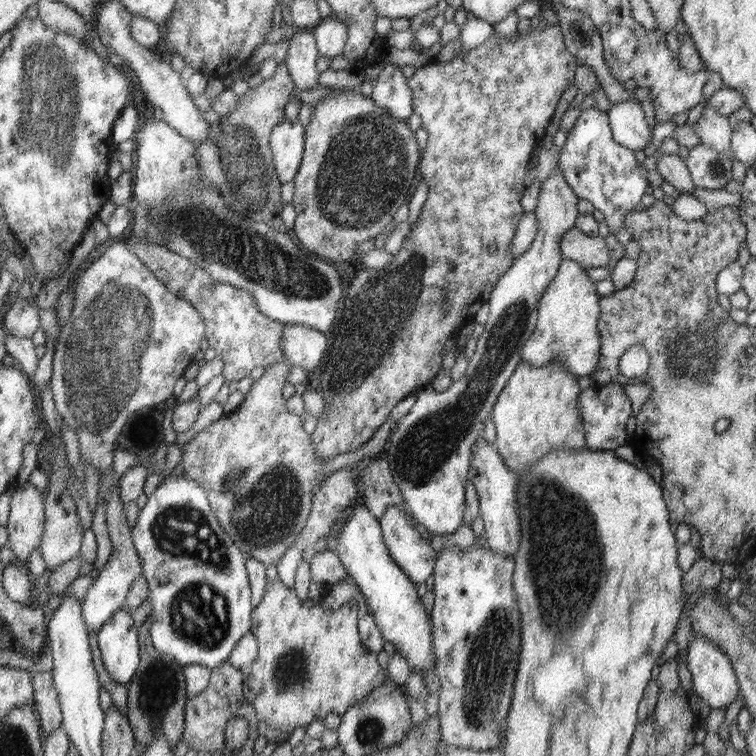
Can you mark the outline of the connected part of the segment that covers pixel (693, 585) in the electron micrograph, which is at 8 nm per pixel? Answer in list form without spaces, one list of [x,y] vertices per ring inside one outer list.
[[[701,557],[682,575],[682,586],[689,596],[702,589],[716,589],[722,579],[721,563]]]

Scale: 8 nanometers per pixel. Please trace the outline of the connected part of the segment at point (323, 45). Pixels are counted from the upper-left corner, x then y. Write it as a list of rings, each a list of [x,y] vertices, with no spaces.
[[[327,17],[312,29],[319,56],[332,58],[345,52],[348,44],[348,27],[341,19]]]

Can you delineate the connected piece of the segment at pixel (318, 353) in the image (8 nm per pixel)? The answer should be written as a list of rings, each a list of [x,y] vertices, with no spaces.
[[[285,324],[281,346],[286,359],[304,370],[312,371],[324,363],[328,353],[328,336],[313,327]]]

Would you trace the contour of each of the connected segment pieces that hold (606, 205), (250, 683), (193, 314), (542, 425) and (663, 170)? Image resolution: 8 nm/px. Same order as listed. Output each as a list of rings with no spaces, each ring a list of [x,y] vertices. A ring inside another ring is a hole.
[[[593,106],[582,110],[568,140],[558,154],[558,168],[564,181],[580,200],[591,203],[604,215],[609,230],[620,230],[625,218],[640,204],[648,190],[646,176],[638,172],[638,160],[628,147],[613,139],[609,115]]]
[[[279,578],[268,582],[268,588],[264,593],[262,601],[256,604],[256,608],[253,611],[253,625],[250,632],[257,639],[258,653],[256,661],[254,661],[251,667],[252,672],[250,672],[250,676],[248,676],[244,682],[243,690],[245,698],[256,708],[257,719],[259,720],[258,732],[260,735],[263,735],[268,742],[286,740],[298,726],[308,727],[314,720],[324,720],[324,717],[329,716],[330,713],[343,715],[346,709],[360,703],[360,701],[366,700],[366,697],[370,696],[374,690],[379,689],[382,686],[382,682],[386,680],[386,670],[380,668],[380,664],[378,664],[378,660],[376,660],[376,653],[369,651],[368,648],[364,646],[364,640],[360,640],[360,636],[358,636],[359,627],[356,626],[356,616],[359,616],[359,609],[356,608],[356,606],[356,603],[350,602],[340,609],[333,610],[326,608],[321,602],[313,603],[309,598],[306,599],[306,602],[302,602],[302,600],[298,600],[298,596],[294,594],[294,589],[287,587]]]
[[[115,239],[110,247],[90,265],[75,284],[71,321],[61,329],[52,361],[51,388],[55,408],[62,422],[78,432],[80,456],[100,471],[98,500],[104,500],[106,523],[112,541],[112,551],[106,566],[99,570],[98,578],[92,581],[86,596],[82,598],[84,620],[88,630],[98,633],[103,625],[117,611],[126,608],[128,591],[134,580],[142,575],[142,562],[133,544],[133,528],[129,526],[124,504],[115,487],[113,458],[118,434],[126,424],[126,418],[140,408],[164,403],[172,396],[176,380],[189,368],[192,356],[200,352],[200,342],[204,338],[205,316],[188,299],[174,294],[144,263],[131,251],[122,239]],[[116,404],[116,418],[112,420],[110,406]]]
[[[521,362],[517,366],[491,416],[497,432],[494,445],[506,464],[514,466],[516,474],[524,474],[552,450],[585,449],[585,418],[578,406],[581,392],[578,377],[562,362],[546,366]]]
[[[662,154],[658,156],[658,173],[664,181],[670,183],[680,194],[690,196],[696,186],[693,184],[691,173],[688,171],[685,160],[678,154]]]

